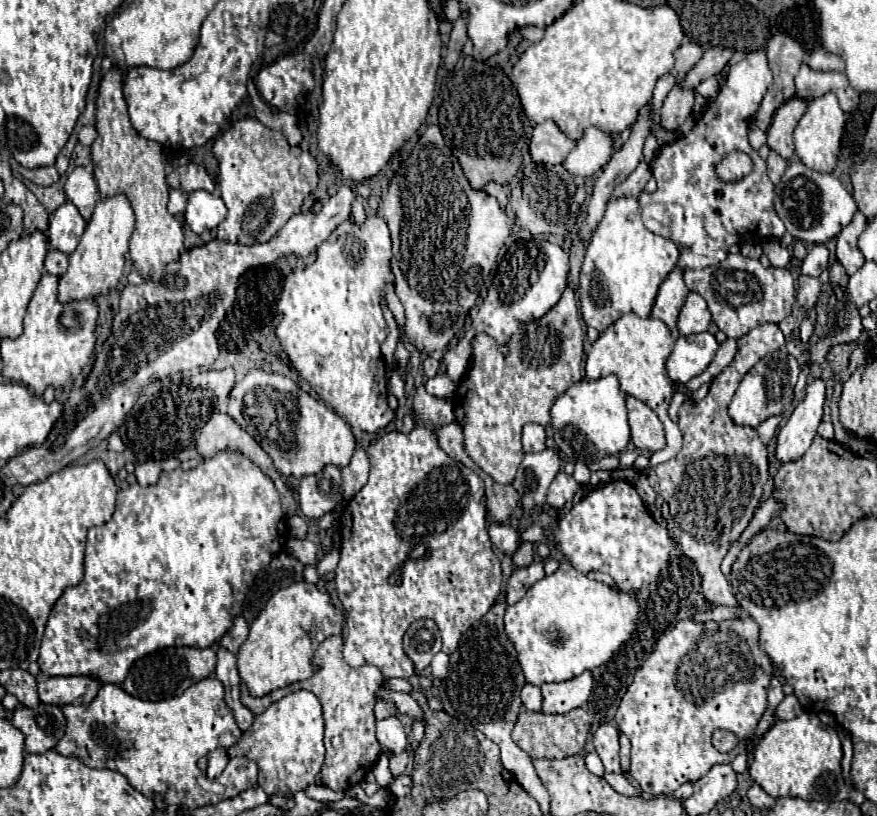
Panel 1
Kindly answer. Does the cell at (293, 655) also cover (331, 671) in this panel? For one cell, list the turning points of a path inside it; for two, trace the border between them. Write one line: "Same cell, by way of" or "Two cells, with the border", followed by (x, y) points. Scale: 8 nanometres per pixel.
Two cells, with the border (242, 684), (253, 697), (265, 697), (265, 695), (271, 694), (276, 690), (281, 690), (293, 683), (311, 678), (316, 673), (318, 665)

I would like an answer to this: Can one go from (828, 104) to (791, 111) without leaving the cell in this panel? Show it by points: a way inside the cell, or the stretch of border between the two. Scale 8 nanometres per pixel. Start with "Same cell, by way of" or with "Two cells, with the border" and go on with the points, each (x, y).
Two cells, with the border (795, 157), (793, 135), (796, 126), (799, 124), (799, 121), (801, 120), (801, 117), (805, 114), (808, 102)

